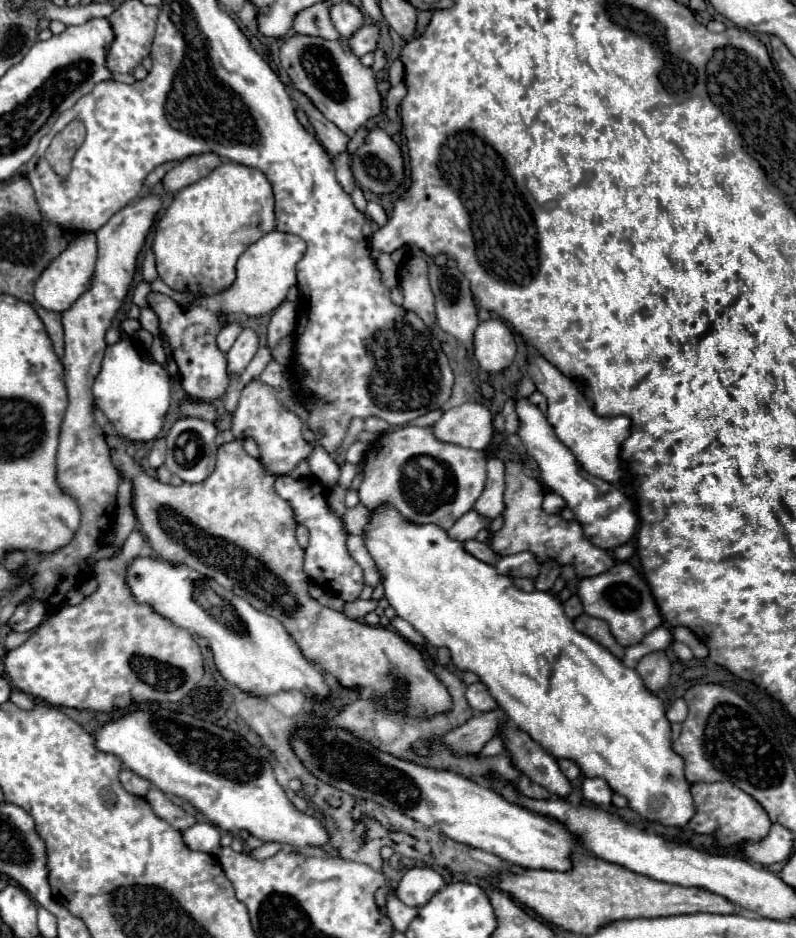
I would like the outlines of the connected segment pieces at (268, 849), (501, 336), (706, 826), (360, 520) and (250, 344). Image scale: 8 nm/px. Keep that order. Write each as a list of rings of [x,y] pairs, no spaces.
[[[269,842],[257,850],[249,850],[249,856],[251,858],[257,858],[257,860],[263,860],[263,858],[269,858],[273,854],[277,854],[279,850],[285,850],[285,844],[277,844],[277,842]]]
[[[491,318],[475,330],[475,358],[485,372],[503,372],[513,364],[515,338],[505,322]]]
[[[699,782],[691,786],[691,794],[697,812],[685,828],[697,834],[711,834],[715,838],[719,836],[719,844],[723,842],[725,846],[739,846],[745,840],[757,842],[763,840],[771,828],[771,820],[763,806],[731,782]]]
[[[361,503],[346,509],[343,520],[349,534],[362,535],[369,522],[369,514],[368,508]]]
[[[245,328],[231,350],[227,352],[227,372],[229,376],[241,376],[247,364],[253,360],[255,352],[259,350],[259,338],[251,328]]]

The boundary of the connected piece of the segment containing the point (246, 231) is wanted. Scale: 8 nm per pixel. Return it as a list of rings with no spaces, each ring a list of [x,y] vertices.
[[[225,162],[219,168],[215,168],[209,176],[177,192],[175,200],[165,210],[165,216],[157,222],[153,252],[157,258],[159,278],[169,288],[179,292],[207,294],[207,296],[219,294],[227,290],[235,280],[235,264],[237,258],[245,252],[245,248],[273,230],[275,230],[273,188],[271,182],[267,182],[267,176],[257,168]]]

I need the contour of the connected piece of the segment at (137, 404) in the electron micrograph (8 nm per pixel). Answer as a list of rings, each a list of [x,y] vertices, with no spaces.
[[[121,340],[107,348],[107,358],[93,384],[95,406],[107,416],[115,430],[127,440],[155,440],[161,432],[165,414],[169,410],[171,378],[157,362],[147,362],[145,352],[133,340]]]

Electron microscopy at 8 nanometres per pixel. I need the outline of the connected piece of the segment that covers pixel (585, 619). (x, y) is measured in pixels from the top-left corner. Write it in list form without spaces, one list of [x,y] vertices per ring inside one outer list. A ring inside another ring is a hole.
[[[581,614],[581,616],[575,618],[573,622],[575,622],[575,628],[577,628],[581,634],[585,634],[585,636],[593,638],[595,642],[599,642],[601,646],[605,646],[605,648],[607,648],[611,654],[615,654],[617,658],[623,658],[625,648],[619,646],[619,642],[615,642],[615,638],[613,638],[607,622],[599,620],[599,618],[593,618],[593,616],[587,616],[587,614]]]

